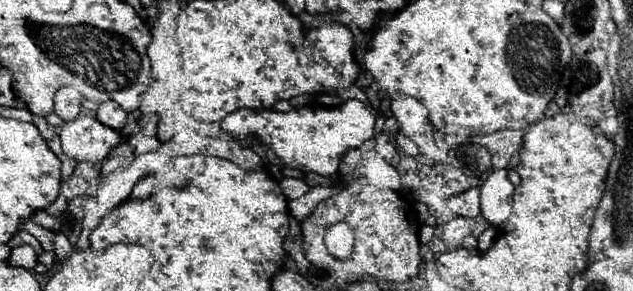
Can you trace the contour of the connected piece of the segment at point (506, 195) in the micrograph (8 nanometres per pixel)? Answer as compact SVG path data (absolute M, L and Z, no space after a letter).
M506 169L492 171L480 187L482 217L492 225L502 225L512 215L514 185L506 177Z

